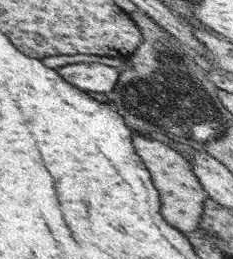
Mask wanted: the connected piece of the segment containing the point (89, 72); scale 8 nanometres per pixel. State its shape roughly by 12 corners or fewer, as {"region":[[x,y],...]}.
{"region":[[74,63],[56,70],[81,91],[114,91],[118,68]]}

